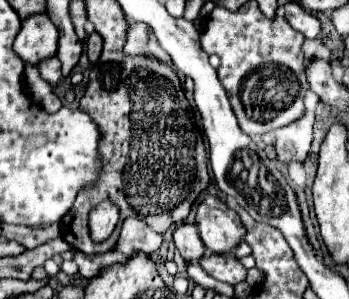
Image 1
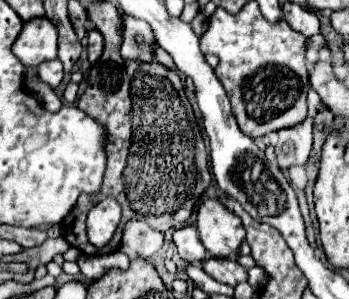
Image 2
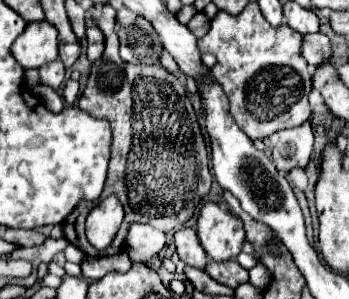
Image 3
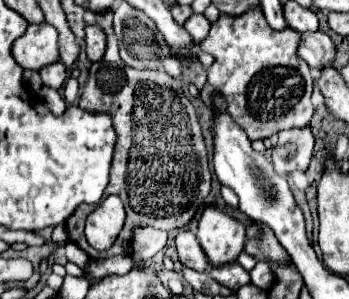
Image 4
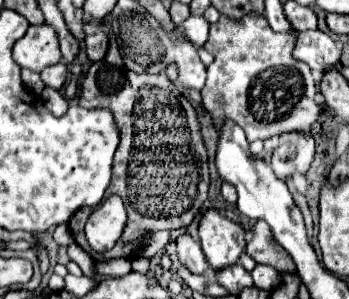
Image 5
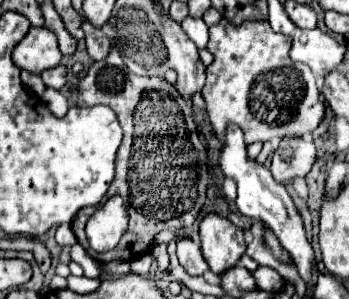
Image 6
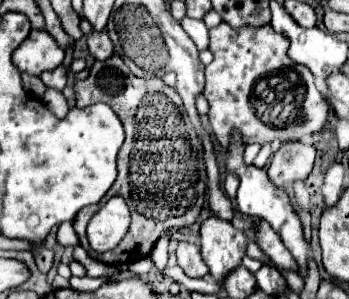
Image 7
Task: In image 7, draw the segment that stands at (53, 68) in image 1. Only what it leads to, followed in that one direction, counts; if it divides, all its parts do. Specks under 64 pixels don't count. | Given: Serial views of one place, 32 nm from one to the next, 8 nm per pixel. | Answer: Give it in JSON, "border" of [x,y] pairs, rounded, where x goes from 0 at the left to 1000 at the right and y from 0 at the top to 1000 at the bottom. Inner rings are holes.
{"border":[[[183,221],[149,234],[149,241],[126,241],[126,254],[115,254],[120,274],[132,281],[132,294],[155,294],[155,301],[178,301],[195,274],[195,241]]]}

